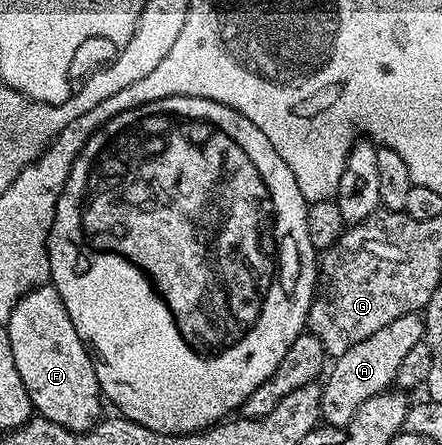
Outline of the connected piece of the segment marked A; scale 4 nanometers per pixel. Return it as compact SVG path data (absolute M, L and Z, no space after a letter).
M409 312L396 318L396 322L388 322L388 326L376 330L376 334L364 338L364 342L356 342L352 350L344 350L344 354L340 354L329 365L324 376L322 420L327 425L343 428L354 412L368 402L368 398L387 391L394 384L396 374L412 346L423 343L425 331L425 319L419 313Z

